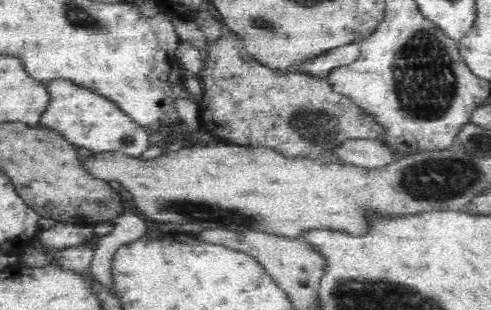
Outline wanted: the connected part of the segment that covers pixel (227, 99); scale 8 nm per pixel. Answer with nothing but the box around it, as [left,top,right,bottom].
[199,30,386,161]

